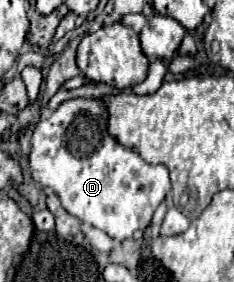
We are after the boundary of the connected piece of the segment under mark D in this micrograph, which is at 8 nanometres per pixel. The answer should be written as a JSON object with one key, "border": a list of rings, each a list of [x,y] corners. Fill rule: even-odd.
{"border":[[[68,99],[50,117],[38,121],[32,133],[30,171],[32,179],[42,187],[50,187],[62,201],[64,209],[84,223],[106,231],[112,239],[130,239],[136,229],[150,225],[152,213],[170,191],[170,177],[166,165],[146,163],[134,149],[120,145],[108,133],[108,109],[102,99]]]}

